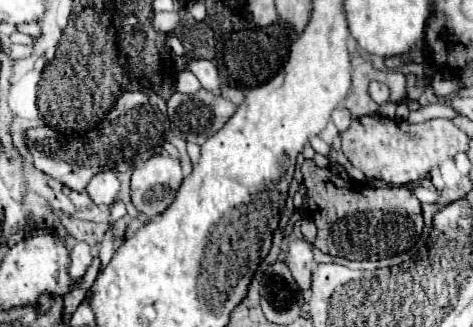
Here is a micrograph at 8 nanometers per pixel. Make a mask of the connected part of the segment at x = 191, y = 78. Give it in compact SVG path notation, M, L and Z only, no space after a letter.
M181 71L177 75L177 91L179 93L193 93L193 91L199 91L199 89L201 89L201 85L199 85L199 81L193 73Z

